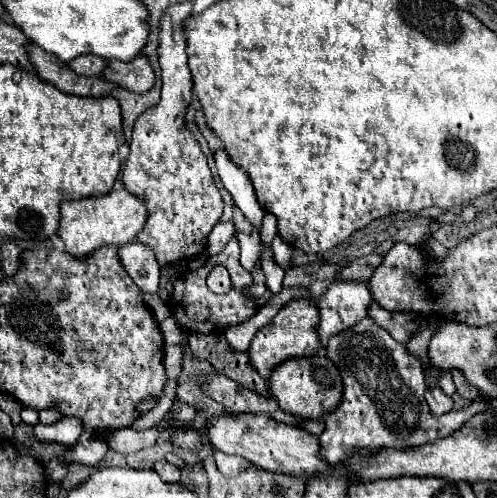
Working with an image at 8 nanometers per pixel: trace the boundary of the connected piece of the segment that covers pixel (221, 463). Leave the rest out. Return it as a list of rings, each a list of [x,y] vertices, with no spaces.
[[[220,450],[214,452],[214,460],[216,460],[218,470],[220,470],[224,476],[236,476],[238,470],[240,470],[240,464],[244,462],[244,458],[240,458],[240,456],[228,456],[228,454],[220,452]]]

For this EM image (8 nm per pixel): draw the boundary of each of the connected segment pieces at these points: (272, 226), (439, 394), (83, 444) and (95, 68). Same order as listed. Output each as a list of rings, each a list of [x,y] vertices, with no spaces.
[[[266,214],[266,220],[264,220],[264,224],[262,224],[262,232],[259,232],[261,252],[264,246],[272,244],[274,236],[276,236],[276,218],[270,216],[270,214]]]
[[[438,386],[432,388],[432,390],[426,390],[426,402],[430,406],[430,412],[434,416],[442,416],[442,414],[448,414],[452,408],[454,408],[454,402],[450,396],[446,396]]]
[[[83,431],[78,442],[72,450],[72,454],[68,454],[68,458],[72,462],[80,462],[80,464],[88,464],[88,466],[96,466],[104,454],[108,450],[108,444],[100,438],[96,438],[94,434]]]
[[[86,54],[86,56],[78,56],[78,58],[72,60],[68,66],[70,66],[76,74],[80,74],[80,76],[102,76],[104,70],[108,68],[108,62],[104,62],[100,56]]]

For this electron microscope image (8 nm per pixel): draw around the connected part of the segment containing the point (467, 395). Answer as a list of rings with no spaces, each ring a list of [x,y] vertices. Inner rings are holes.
[[[452,370],[452,378],[454,378],[454,384],[456,384],[456,392],[464,398],[464,400],[476,400],[478,396],[480,396],[480,392],[472,386],[472,384],[468,384],[466,380],[464,380],[464,376],[462,376],[462,372],[460,370]]]

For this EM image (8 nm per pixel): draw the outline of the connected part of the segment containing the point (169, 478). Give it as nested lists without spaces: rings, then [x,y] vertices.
[[[166,460],[154,462],[154,470],[158,472],[158,476],[160,476],[164,482],[178,482],[178,480],[180,480],[180,470],[178,470],[174,464],[166,462]]]

